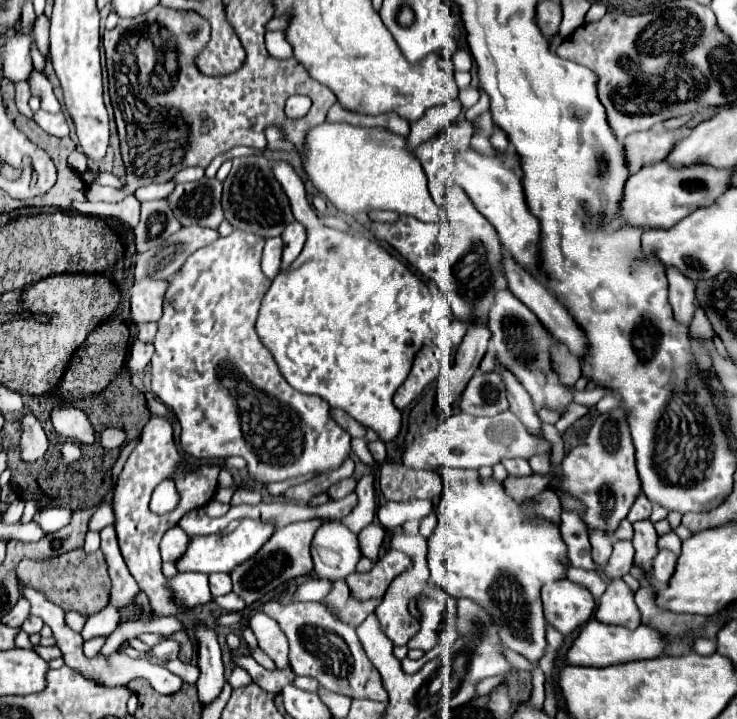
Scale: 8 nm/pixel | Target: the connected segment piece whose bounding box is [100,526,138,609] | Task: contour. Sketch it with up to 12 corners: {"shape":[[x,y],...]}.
{"shape":[[114,526],[100,532],[112,578],[110,604],[121,609],[138,584],[122,560]]}

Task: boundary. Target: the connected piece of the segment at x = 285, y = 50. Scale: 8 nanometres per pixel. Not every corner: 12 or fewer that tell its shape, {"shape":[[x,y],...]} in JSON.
{"shape":[[282,30],[266,32],[274,58],[290,58],[292,46]]}

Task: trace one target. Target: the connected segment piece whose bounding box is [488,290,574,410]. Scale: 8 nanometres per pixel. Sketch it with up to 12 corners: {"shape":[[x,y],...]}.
{"shape":[[510,290],[488,314],[498,362],[534,406],[566,410],[546,328]]}

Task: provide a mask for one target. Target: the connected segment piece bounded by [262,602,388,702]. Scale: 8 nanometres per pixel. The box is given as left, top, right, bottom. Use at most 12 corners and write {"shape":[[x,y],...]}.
{"shape":[[266,602],[296,676],[388,700],[352,626],[322,602]]}

